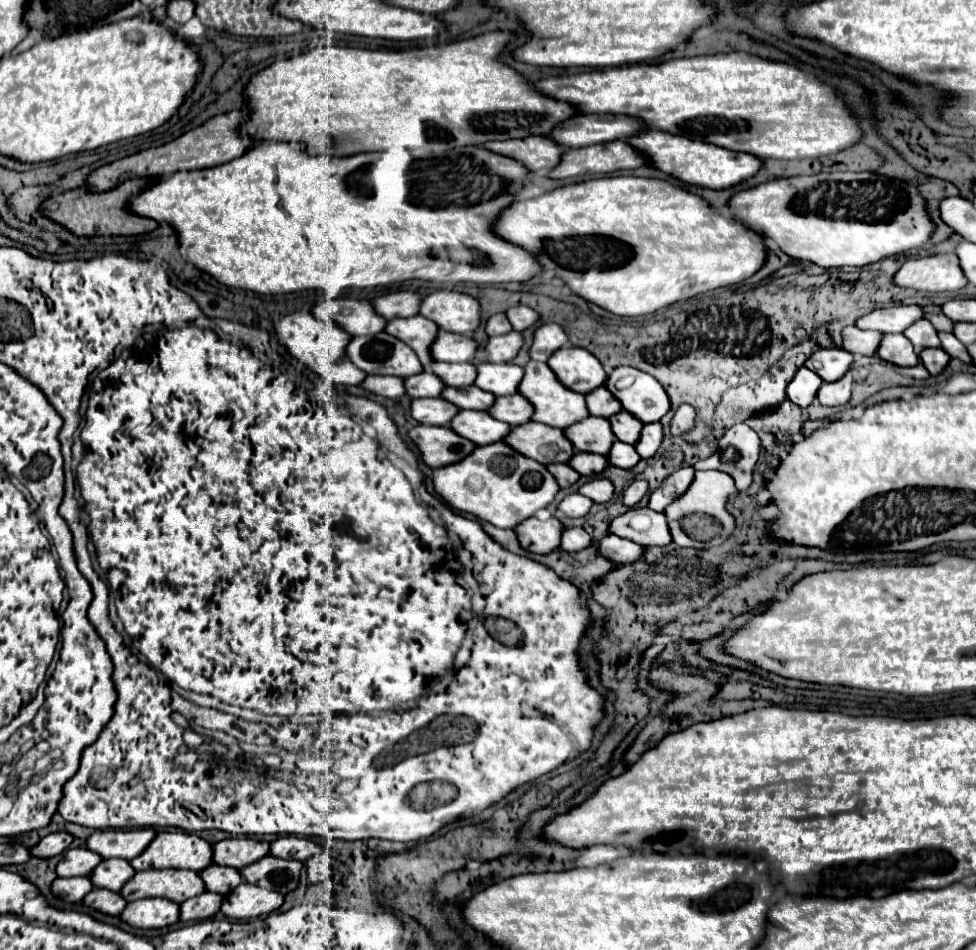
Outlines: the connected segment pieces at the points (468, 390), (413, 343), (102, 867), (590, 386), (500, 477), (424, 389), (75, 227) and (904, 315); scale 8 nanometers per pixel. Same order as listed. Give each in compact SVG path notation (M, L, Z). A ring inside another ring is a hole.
M473 384L463 388L445 388L441 398L459 406L459 410L487 410L495 402L493 394L479 390Z
M419 314L411 316L411 318L395 318L395 320L387 322L385 332L399 338L401 342L407 342L407 346L411 346L411 350L419 356L423 366L427 366L431 362L429 346L435 340L437 328L427 318L423 318Z
M111 858L111 860L103 860L99 862L99 866L95 866L95 870L91 872L91 882L95 882L95 888L105 888L105 890L113 890L119 892L123 888L123 884L135 874L135 870L129 866L127 860L119 860L119 858Z
M561 348L547 360L547 364L563 386L579 394L589 394L607 380L601 362L585 348Z
M505 442L475 446L475 450L449 466L433 470L435 492L455 510L467 512L497 528L513 528L533 516L535 510L551 504L559 486L547 468L531 458L523 458Z
M421 372L405 380L405 394L411 398L437 398L443 388L443 382L429 372Z
M133 178L133 180L127 180L127 182L115 186L107 192L101 192L101 194L91 194L89 190L85 190L81 186L81 188L65 192L65 194L47 198L39 206L39 214L61 224L63 228L67 228L75 236L91 238L91 236L139 236L139 234L147 234L147 232L155 230L159 224L155 220L149 220L149 218L133 216L125 210L127 200L131 196L135 196L137 192L141 192L147 184L149 184L147 178Z
M893 306L893 308L873 310L857 318L855 326L859 330L875 330L881 334L885 332L899 334L899 332L905 332L907 326L911 326L911 322L917 322L923 316L925 312L921 306Z

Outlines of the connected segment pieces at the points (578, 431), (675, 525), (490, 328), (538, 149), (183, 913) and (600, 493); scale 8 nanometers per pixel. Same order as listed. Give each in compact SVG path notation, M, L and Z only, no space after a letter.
M583 418L583 422L575 422L575 426L569 426L563 430L565 438L573 444L573 448L579 452L593 452L593 454L607 454L615 436L611 432L611 426L605 418Z
M717 470L697 472L695 480L687 488L687 494L683 494L683 498L675 498L675 502L671 502L671 506L667 506L667 510L663 512L667 516L673 542L677 546L689 546L689 548L721 546L735 530L735 520L725 510L727 498L735 492L737 488L729 474L721 474Z
M503 314L491 316L491 318L487 320L487 324L485 324L487 336L499 336L499 334L507 334L507 332L511 332L511 330L513 330L513 328L511 328L511 324L507 322L507 318L505 318Z
M529 136L523 140L503 140L503 142L485 142L485 150L491 150L495 154L503 154L509 158L515 158L517 162L523 162L527 166L529 174L535 174L537 170L551 170L559 164L559 158L563 154L563 148L543 136Z
M203 892L199 898L185 900L179 906L179 920L189 922L189 920L207 920L215 918L221 908L221 896L215 892Z
M595 478L591 482L585 482L581 488L579 488L579 494L591 498L593 502L599 502L599 504L605 504L611 500L613 496L613 484L607 480L607 478Z

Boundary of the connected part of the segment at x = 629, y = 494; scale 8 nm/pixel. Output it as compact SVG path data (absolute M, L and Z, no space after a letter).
M645 480L633 482L633 484L625 490L625 494L623 494L623 504L625 504L627 508L633 508L633 506L645 496L645 492L647 492L647 482L645 482Z

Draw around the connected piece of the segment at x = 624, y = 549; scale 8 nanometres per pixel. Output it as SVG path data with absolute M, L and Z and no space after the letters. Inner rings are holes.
M607 534L605 538L601 538L597 546L599 546L599 554L615 564L635 562L643 554L641 546L637 546L635 542L623 540L623 538L615 538L615 534Z

